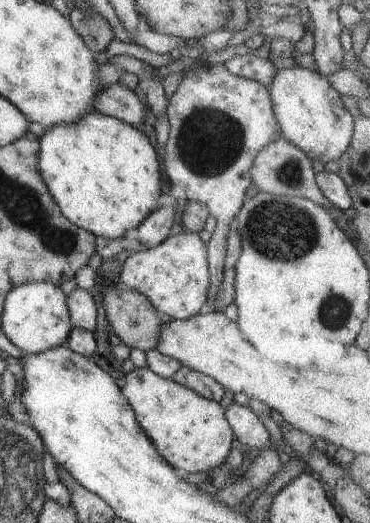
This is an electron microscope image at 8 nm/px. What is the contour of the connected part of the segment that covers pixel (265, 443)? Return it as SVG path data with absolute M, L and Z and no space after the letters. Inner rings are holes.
M234 402L227 408L224 415L231 427L234 438L240 444L258 450L271 448L272 441L269 440L269 433L249 407L239 406Z

